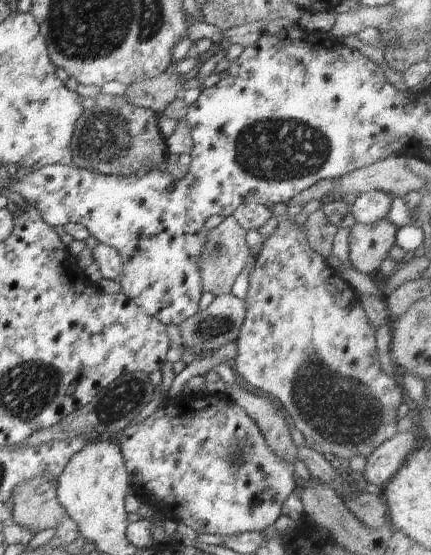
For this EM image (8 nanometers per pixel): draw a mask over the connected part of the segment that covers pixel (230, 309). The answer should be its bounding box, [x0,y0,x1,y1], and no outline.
[179,293,245,354]

